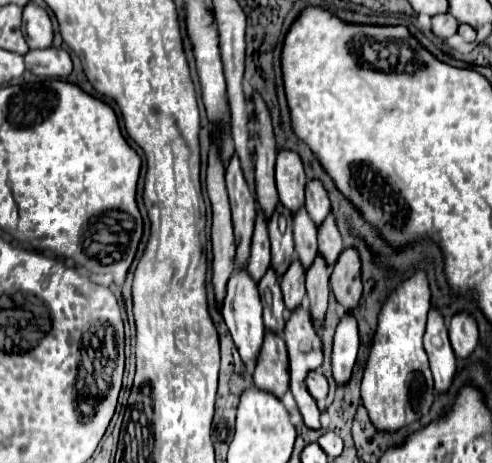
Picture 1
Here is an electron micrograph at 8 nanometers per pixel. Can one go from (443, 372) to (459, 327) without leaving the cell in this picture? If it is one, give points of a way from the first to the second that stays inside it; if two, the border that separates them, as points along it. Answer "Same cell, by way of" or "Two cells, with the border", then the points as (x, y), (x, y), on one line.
Two cells, with the border (448, 322), (448, 336), (450, 339), (450, 344), (452, 345), (452, 350), (454, 351), (454, 354), (456, 355), (457, 359)

